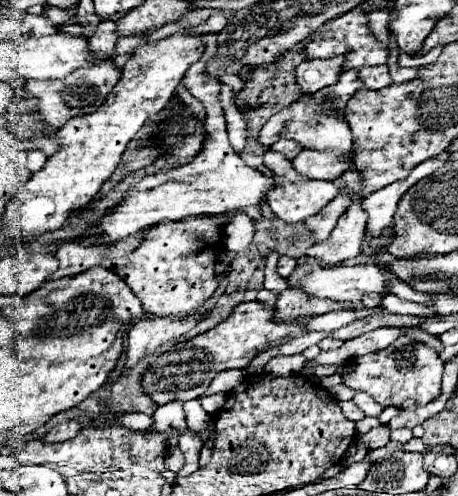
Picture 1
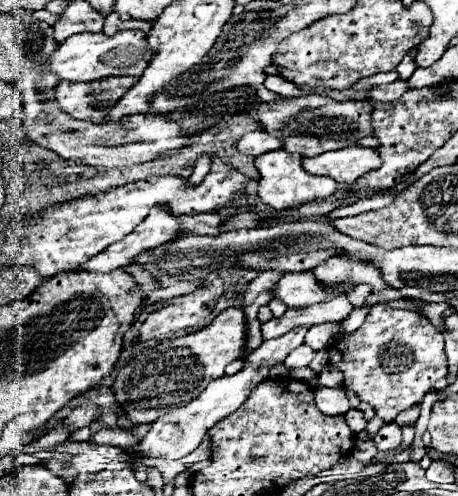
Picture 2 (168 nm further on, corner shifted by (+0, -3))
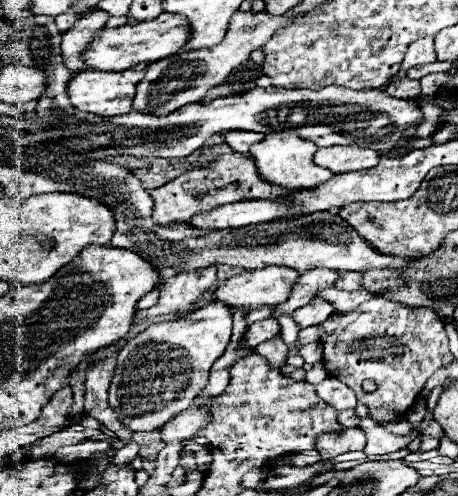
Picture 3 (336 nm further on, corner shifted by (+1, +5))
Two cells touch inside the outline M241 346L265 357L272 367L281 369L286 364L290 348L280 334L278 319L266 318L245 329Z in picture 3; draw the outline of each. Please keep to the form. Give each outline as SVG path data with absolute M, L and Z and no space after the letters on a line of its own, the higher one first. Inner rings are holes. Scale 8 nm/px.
M266 318L260 322L254 322L245 329L245 335L242 338L241 346L254 351L254 349L269 339L275 338L280 334L280 324L278 319Z
M277 334L275 338L259 344L254 352L265 357L272 367L281 369L286 364L287 354L290 348L285 344L281 334Z

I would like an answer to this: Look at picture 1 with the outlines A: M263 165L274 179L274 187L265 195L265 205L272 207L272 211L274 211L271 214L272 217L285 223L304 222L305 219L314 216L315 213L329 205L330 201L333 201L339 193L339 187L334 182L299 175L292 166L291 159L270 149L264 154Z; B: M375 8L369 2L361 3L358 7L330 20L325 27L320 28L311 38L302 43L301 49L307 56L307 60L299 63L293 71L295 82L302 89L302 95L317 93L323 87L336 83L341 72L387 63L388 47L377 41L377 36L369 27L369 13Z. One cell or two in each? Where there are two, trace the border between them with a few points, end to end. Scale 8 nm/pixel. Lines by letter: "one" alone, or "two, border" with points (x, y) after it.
A: one
B: two, border (307, 60), (330, 59), (340, 55), (341, 71)

